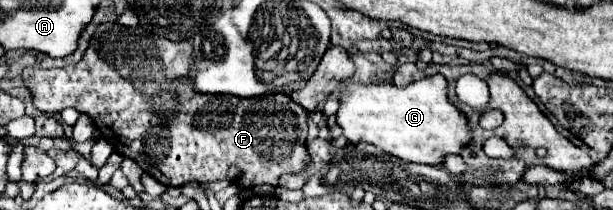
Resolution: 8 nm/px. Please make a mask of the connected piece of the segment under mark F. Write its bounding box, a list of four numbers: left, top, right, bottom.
[23,23,311,187]

